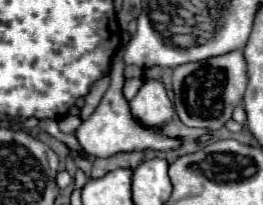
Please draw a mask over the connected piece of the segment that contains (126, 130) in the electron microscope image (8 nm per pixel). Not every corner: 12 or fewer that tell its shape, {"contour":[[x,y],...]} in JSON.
{"contour":[[123,50],[111,84],[75,136],[95,158],[173,150],[181,142],[143,128],[123,98]]}

